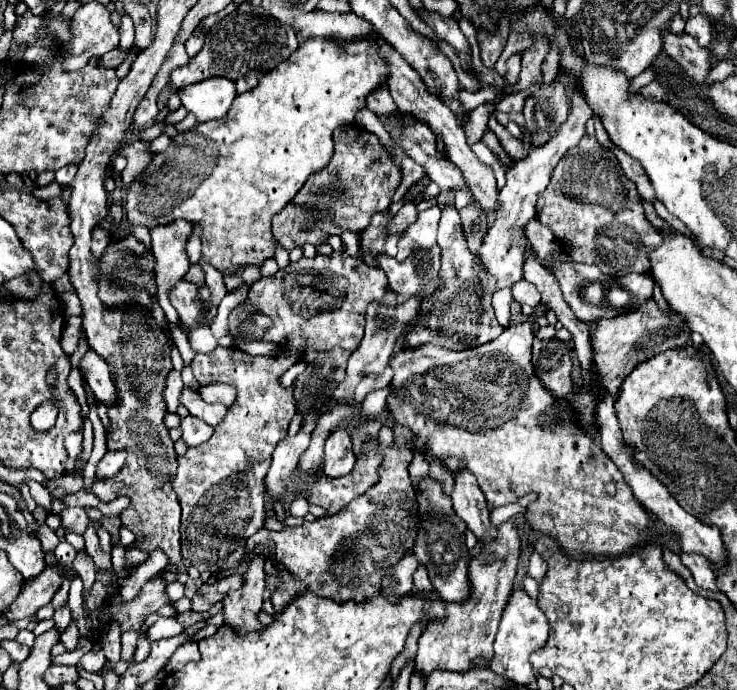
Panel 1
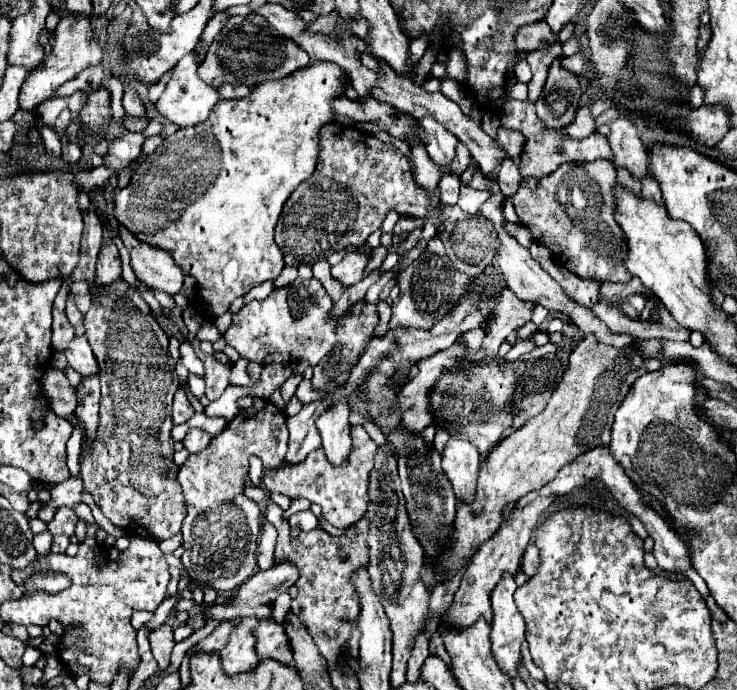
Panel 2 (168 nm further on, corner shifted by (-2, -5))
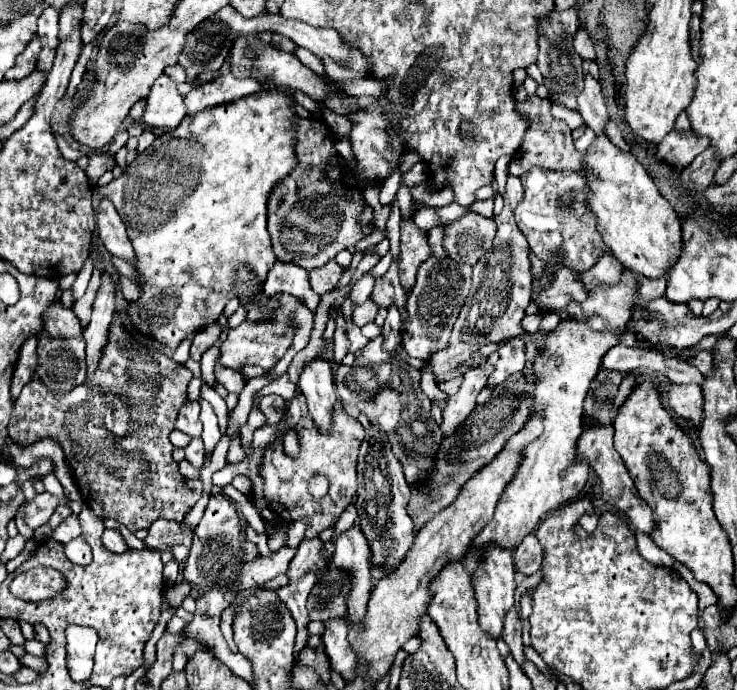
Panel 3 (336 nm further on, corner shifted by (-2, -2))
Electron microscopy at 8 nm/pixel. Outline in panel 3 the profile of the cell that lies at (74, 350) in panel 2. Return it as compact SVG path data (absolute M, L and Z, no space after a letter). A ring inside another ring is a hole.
M55 300L47 314L45 316L45 330L51 334L51 336L61 336L61 338L75 338L75 336L81 336L81 326L79 326L79 320L77 316L73 314L71 308L63 308L59 300Z

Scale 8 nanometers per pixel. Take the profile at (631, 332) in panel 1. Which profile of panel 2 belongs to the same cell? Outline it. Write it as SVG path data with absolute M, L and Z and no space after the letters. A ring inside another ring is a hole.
M587 333L583 341L573 349L563 381L553 391L545 411L531 417L523 427L505 437L489 455L489 459L481 463L477 497L469 505L459 503L451 549L439 561L435 561L435 565L427 565L425 561L425 569L421 573L423 583L427 587L437 585L445 579L445 575L457 571L465 559L471 559L477 547L499 529L503 523L503 509L509 503L515 503L523 495L539 491L543 485L551 483L559 469L579 455L599 445L609 445L613 415L623 403L635 379L645 373L647 359L639 355L637 347L629 345L617 349L597 341L593 333Z

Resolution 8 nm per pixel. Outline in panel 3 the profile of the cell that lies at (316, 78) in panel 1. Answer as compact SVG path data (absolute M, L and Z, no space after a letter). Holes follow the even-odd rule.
M263 90L259 94L251 94L245 96L237 102L227 102L221 106L213 106L213 108L205 108L203 112L199 112L195 118L185 118L175 130L167 130L165 134L161 134L159 138L155 138L155 142L141 154L137 154L137 158L125 168L125 172L115 178L111 184L97 188L99 194L103 198L109 198L115 206L115 210L119 212L119 216L123 218L125 226L127 226L127 236L133 244L135 250L135 270L139 274L139 290L141 296L137 300L133 300L127 308L127 316L131 320L135 318L143 318L143 326L135 324L137 332L155 338L157 342L161 342L163 346L167 346L169 350L175 350L185 338L193 338L197 332L205 330L205 326L209 326L211 322L217 322L217 318L221 316L225 304L233 298L233 282L235 282L235 272L241 264L249 264L251 270L255 272L255 276L263 282L267 278L269 268L273 266L273 262L277 260L273 250L271 250L271 240L269 240L269 232L267 232L267 196L271 194L273 186L285 178L295 166L297 166L297 158L295 158L295 126L293 126L293 118L297 116L291 110L291 104L295 100L287 94L281 94L277 90Z

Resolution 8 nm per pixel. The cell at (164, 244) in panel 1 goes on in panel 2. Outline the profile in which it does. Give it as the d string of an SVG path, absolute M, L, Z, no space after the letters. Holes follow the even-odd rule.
M183 339L179 351L181 351L181 363L183 363L191 373L197 373L197 375L203 377L203 363L201 363L201 359L195 355L191 343L187 343L187 341Z

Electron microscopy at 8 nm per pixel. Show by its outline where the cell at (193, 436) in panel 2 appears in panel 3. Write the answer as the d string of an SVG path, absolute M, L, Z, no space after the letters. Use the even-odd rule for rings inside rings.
M193 438L189 442L189 446L185 448L185 458L193 468L201 468L205 462L205 450L203 450L203 440L201 438Z

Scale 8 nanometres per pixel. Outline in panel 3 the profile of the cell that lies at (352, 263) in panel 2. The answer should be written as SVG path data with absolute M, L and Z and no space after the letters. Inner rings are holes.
M335 260L327 262L323 268L311 270L311 272L309 272L309 282L311 282L313 292L319 294L319 296L331 292L333 286L339 282L341 274L343 274L343 268L341 268Z

